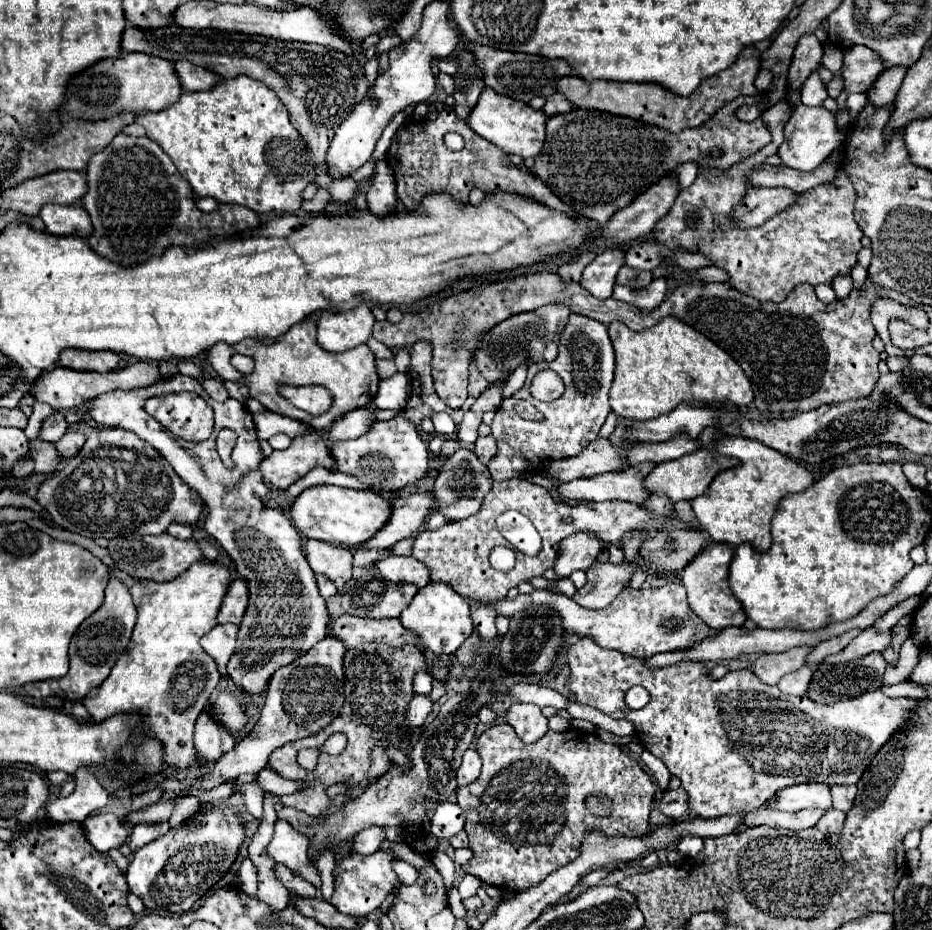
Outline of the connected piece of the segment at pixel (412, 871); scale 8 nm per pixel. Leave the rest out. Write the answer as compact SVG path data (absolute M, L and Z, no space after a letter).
M395 861L393 867L395 867L395 873L399 875L401 883L413 885L417 881L417 867L413 867L413 865L405 863L405 861Z

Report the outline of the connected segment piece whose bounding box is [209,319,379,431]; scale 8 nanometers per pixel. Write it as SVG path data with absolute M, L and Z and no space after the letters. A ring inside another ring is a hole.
M311 319L297 323L295 327L291 327L285 337L273 341L273 343L263 343L263 341L241 341L237 345L227 345L227 343L217 343L217 347L209 349L209 361L213 365L213 369L219 373L221 379L227 381L245 381L245 385L251 389L251 397L257 399L267 411L273 413L281 413L287 417L293 417L305 425L315 427L317 431L323 431L327 427L331 427L337 419L341 419L341 415L365 407L377 393L379 387L379 377L375 371L375 355L371 353L371 349L367 345L359 345L355 349L349 349L345 353L329 353L325 349L319 347L317 339L315 339L315 323ZM235 355L249 355L255 361L255 369L251 373L251 377L243 377L231 363L229 359ZM281 385L293 385L293 387L303 387L303 385L323 385L329 391L333 391L335 399L333 399L333 407L319 415L313 417L301 409L297 409L295 405L291 405L281 393L279 387Z

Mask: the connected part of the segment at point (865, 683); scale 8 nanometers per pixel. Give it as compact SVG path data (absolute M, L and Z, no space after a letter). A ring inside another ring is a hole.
M871 653L861 659L853 659L849 663L839 665L817 665L813 671L813 679L809 683L807 697L817 703L835 703L837 699L851 699L867 691L881 689L881 675L885 673L885 659L881 653Z

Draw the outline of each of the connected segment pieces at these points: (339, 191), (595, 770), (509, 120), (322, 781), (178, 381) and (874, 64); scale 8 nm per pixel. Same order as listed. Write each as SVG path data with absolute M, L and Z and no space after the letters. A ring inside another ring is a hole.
M127 25L121 41L123 53L141 51L153 53L167 61L189 61L193 65L201 65L223 79L233 79L237 75L247 75L251 79L263 81L271 87L283 105L289 111L291 123L307 141L307 147L313 153L317 163L317 177L315 185L325 187L335 201L349 203L355 199L359 191L359 183L355 179L339 179L333 181L325 175L325 153L329 147L327 131L337 127L367 95L367 79L363 71L363 59L349 57L341 51L325 49L321 45L309 43L295 43L295 41L279 41L261 35L247 35L247 33L227 33L227 31L197 31L185 29L179 25L171 25L165 29L141 31L133 25Z
M493 725L491 729L487 729L479 739L477 739L477 751L483 759L483 769L481 769L481 775L471 783L471 785L465 785L465 787L459 787L457 789L457 803L459 807L465 811L465 817L467 817L467 825L465 825L465 831L469 835L469 849L473 851L473 859L463 865L463 871L469 873L469 875L475 875L483 881L487 881L489 885L495 885L495 887L505 887L509 891L525 891L537 883L541 883L549 873L553 873L555 869L571 863L573 859L577 859L579 855L579 849L581 849L581 843L585 841L585 833L587 831L601 831L603 835L607 837L617 837L617 835L641 835L641 827L643 827L643 835L649 833L649 815L652 810L652 803L657 790L657 785L652 781L651 777L639 767L639 763L635 759L629 757L629 753L625 753L621 747L617 745L611 745L611 743L603 743L597 735L593 733L585 733L581 729L567 729L563 733L555 733L555 731L547 731L547 735L543 739L539 739L537 743L531 743L531 745L525 745L517 733L513 731L511 725ZM595 791L603 791L607 797L613 799L615 803L615 815L613 817L607 817L607 819L599 819L599 817L593 817L589 815L587 807L585 807L585 797L595 793Z
M483 89L475 109L471 111L471 117L467 119L467 125L477 135L491 141L493 145L497 145L505 153L515 153L515 155L521 155L523 159L537 157L543 147L543 141L545 141L545 115L543 115L543 111L535 111L521 101L507 99L505 95L497 95L491 89Z
M375 645L375 649L349 649L345 655L345 705L343 705L339 717L329 727L325 727L321 733L287 743L287 745L279 747L277 751L273 751L269 757L269 767L275 769L279 775L283 775L287 779L301 779L307 783L305 791L277 797L277 801L283 807L295 807L299 811L305 811L307 815L321 815L333 805L329 795L321 793L323 789L327 789L335 783L345 783L349 787L365 787L365 785L377 781L383 773L387 773L389 757L387 757L385 749L387 747L403 749L403 747L407 747L409 741L405 735L395 745L379 743L379 741L383 737L387 737L391 729L401 725L401 721L405 717L405 707L413 699L413 691L411 691L413 675L417 671L425 671L425 669L427 669L425 655L413 645L403 647L403 649L391 649L389 645ZM333 733L345 733L345 737L347 737L345 751L339 755L329 755L329 753L321 751L319 763L313 769L313 773L301 769L295 759L297 751L305 749L305 747L321 749L323 743Z
M175 375L173 379L163 379L151 387L145 387L145 389L133 389L133 391L109 391L109 393L101 393L93 399L91 407L89 407L89 415L93 421L97 421L99 425L105 425L105 427L121 427L121 429L127 429L127 431L133 431L137 437L141 437L143 441L147 441L149 445L153 445L169 463L171 467L177 471L177 475L181 475L181 479L193 487L205 501L207 505L207 521L205 521L205 531L215 537L219 541L219 545L227 551L227 555L233 559L235 563L235 571L241 579L247 581L247 587L249 587L249 605L245 609L245 617L239 625L239 633L237 633L237 647L235 647L235 653L233 657L229 659L229 665L227 665L227 673L229 677L233 679L233 683L243 689L249 697L251 697L251 703L249 707L259 707L261 705L261 695L265 693L267 689L267 683L269 679L273 677L273 673L283 667L283 665L289 665L293 663L293 659L297 659L299 655L303 655L305 651L309 651L315 643L319 643L321 639L325 639L329 635L329 611L327 611L327 605L325 605L325 599L319 595L317 591L317 583L315 583L315 573L311 571L307 559L305 559L305 553L303 553L303 541L301 541L301 535L297 533L297 529L293 527L293 523L281 515L281 511L273 511L273 509L267 509L261 501L261 497L267 495L267 483L259 471L259 463L263 461L263 453L259 449L259 439L257 439L257 431L255 431L255 425L253 425L253 417L249 413L249 409L237 401L237 399L227 399L223 403L217 403L214 399L211 399L205 392L205 389L201 387L201 383L197 383L195 379L191 377L185 377L185 375ZM182 392L195 392L210 405L215 411L215 429L213 429L213 435L211 439L207 441L207 457L199 457L197 453L191 455L189 451L185 451L183 447L179 447L175 443L175 439L171 437L171 433L167 433L161 423L157 419L153 419L145 407L141 407L149 397L167 395L170 393ZM221 429L233 429L237 433L237 443L233 447L233 453L231 453L231 461L233 461L233 467L227 469L223 465L223 461L219 459L217 451L215 451L215 437Z
M855 45L845 51L843 79L847 93L865 93L881 71L883 63L871 49Z

